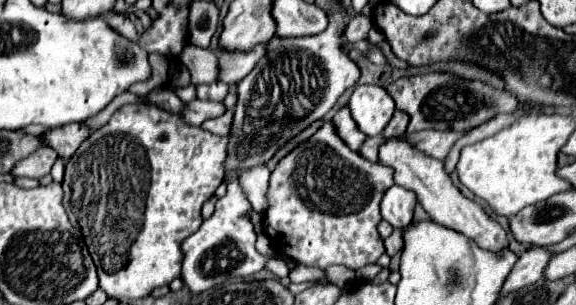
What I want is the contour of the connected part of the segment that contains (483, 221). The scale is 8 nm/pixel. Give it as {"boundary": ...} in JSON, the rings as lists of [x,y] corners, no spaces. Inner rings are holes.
{"boundary":[[[389,138],[379,148],[379,158],[381,158],[381,164],[387,164],[395,170],[395,182],[399,186],[403,186],[407,190],[413,190],[417,194],[417,200],[423,204],[425,212],[431,216],[433,222],[443,224],[445,228],[451,228],[455,232],[461,232],[465,238],[473,240],[479,248],[489,250],[489,252],[501,252],[509,246],[507,232],[495,220],[491,220],[479,204],[465,198],[453,186],[451,178],[443,170],[441,160],[435,160],[427,154],[415,152],[415,148],[411,148],[411,144],[405,144],[403,140],[397,140],[397,138]]]}

